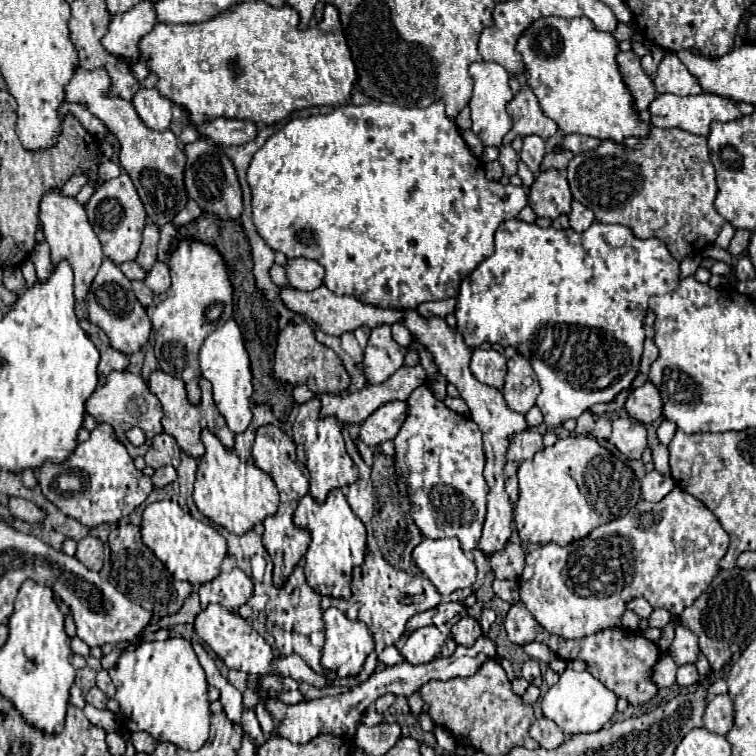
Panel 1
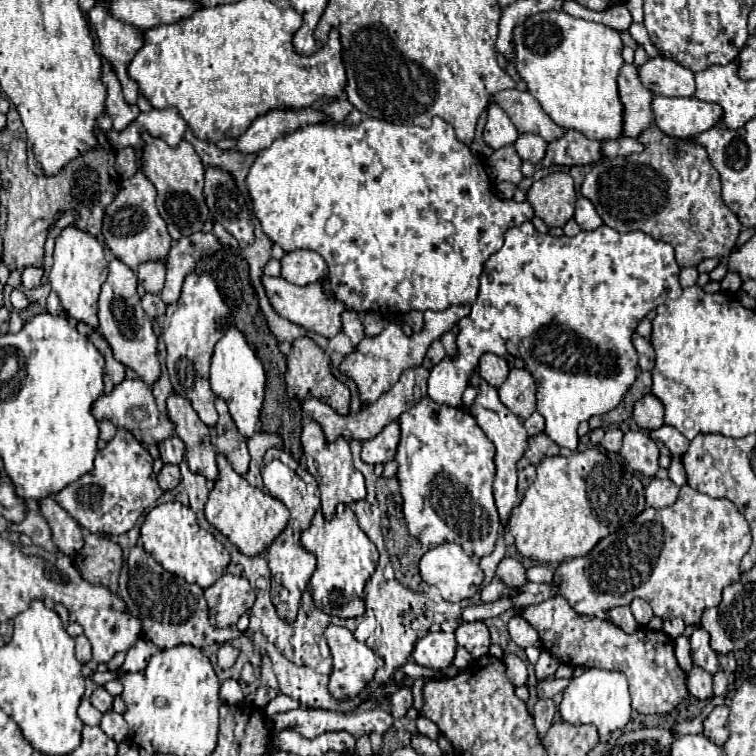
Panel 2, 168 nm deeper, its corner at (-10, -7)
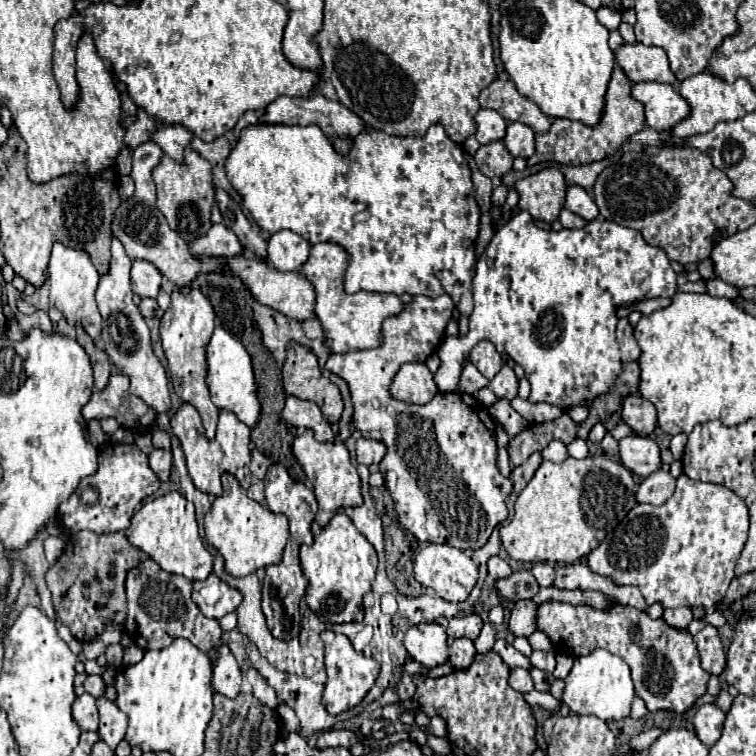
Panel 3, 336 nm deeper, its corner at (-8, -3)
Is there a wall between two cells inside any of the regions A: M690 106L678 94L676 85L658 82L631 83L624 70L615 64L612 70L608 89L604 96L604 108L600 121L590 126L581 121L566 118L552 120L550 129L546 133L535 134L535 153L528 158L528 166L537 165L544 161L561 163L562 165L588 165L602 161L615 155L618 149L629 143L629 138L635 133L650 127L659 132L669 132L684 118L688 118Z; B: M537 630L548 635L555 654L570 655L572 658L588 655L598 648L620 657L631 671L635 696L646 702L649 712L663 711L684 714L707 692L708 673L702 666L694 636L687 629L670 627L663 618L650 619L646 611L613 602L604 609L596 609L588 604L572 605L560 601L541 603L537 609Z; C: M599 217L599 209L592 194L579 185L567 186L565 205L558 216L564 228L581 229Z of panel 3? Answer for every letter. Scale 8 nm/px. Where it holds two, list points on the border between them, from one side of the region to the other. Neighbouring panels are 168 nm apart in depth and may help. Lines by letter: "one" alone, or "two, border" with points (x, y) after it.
A: two, border (633, 84), (630, 93), (643, 106), (645, 125)
B: one
C: two, border (564, 208), (568, 208), (588, 221)

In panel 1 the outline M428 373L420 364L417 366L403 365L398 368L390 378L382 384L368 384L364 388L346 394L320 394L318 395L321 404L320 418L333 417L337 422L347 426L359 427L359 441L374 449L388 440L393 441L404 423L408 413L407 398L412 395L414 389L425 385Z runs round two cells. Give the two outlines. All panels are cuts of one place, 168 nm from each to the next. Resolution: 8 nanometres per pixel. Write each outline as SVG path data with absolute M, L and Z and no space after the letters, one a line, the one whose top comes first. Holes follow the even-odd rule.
M420 364L417 366L406 366L403 365L398 368L390 378L388 378L382 384L368 384L364 388L358 389L351 393L346 394L320 394L318 395L321 404L320 418L333 417L337 418L337 422L347 426L359 426L378 410L380 406L391 402L397 402L397 400L406 401L414 389L418 389L419 386L425 385L428 378L428 373L424 371L424 368Z
M397 400L380 406L359 425L359 441L374 449L388 440L393 441L404 423L408 413L408 404Z

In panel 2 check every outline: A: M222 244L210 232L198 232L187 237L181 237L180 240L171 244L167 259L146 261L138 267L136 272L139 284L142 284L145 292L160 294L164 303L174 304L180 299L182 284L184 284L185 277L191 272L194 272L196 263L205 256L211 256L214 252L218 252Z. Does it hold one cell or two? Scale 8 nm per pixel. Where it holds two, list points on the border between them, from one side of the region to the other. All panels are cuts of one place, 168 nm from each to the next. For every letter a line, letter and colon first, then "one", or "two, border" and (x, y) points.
A: two, border (164, 261), (164, 281), (159, 293)

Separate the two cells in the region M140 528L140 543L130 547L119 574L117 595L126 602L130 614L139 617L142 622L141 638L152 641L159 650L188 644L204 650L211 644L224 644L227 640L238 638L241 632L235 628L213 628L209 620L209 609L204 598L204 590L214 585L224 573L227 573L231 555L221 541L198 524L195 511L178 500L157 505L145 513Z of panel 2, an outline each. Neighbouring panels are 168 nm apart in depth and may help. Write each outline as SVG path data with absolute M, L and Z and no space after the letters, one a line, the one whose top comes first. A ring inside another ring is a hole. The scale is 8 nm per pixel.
M178 500L157 505L145 513L140 528L140 544L166 571L187 583L198 584L202 590L214 585L227 573L231 555L221 541L198 524L195 511Z
M142 544L130 547L119 574L117 595L126 602L130 614L142 622L141 638L152 641L159 650L188 644L204 650L211 644L224 644L238 638L241 632L235 628L213 628L204 590L198 584L187 583L166 571L152 555L147 554Z

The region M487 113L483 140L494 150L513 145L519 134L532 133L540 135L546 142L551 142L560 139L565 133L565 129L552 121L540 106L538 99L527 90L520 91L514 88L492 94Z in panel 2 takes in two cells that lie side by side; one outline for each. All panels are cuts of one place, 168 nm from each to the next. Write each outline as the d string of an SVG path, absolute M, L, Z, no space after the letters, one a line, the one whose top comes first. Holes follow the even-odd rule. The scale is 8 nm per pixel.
M514 88L500 91L492 94L490 101L495 101L506 111L519 134L532 133L551 142L565 133L565 129L552 121L538 99L527 90Z
M490 101L487 113L483 140L494 150L513 145L519 137L519 131L506 111L495 101Z

